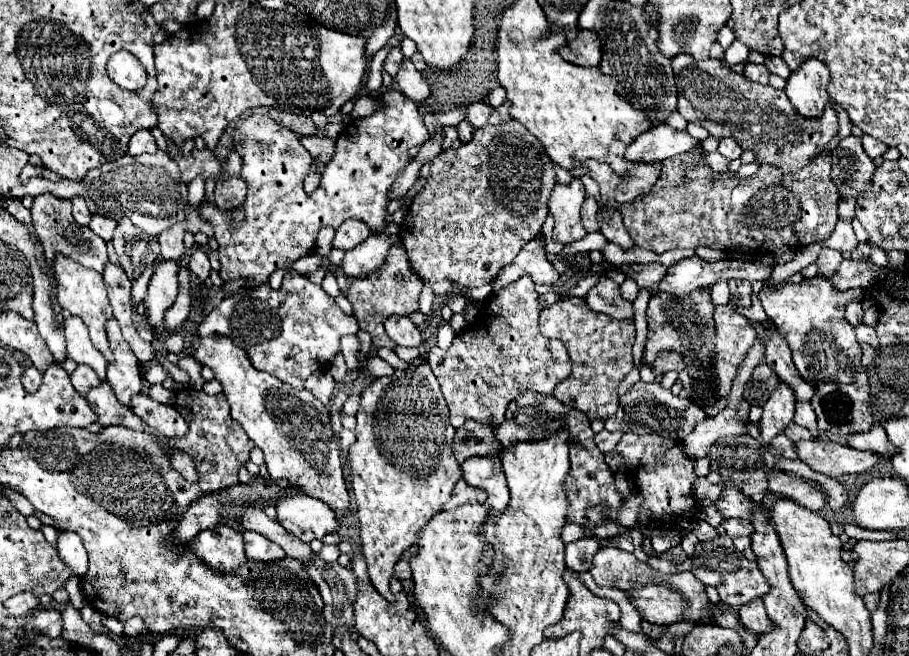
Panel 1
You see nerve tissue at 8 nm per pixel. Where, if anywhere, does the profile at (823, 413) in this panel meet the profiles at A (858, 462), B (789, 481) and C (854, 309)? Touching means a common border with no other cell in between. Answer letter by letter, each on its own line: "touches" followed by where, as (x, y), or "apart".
A: touches (832, 442)
B: apart
C: touches (845, 309)

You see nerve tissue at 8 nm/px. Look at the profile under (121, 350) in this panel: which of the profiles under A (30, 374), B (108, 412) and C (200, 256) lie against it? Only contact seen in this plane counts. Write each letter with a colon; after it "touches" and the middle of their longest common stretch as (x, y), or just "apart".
A: apart
B: touches (116, 396)
C: apart

